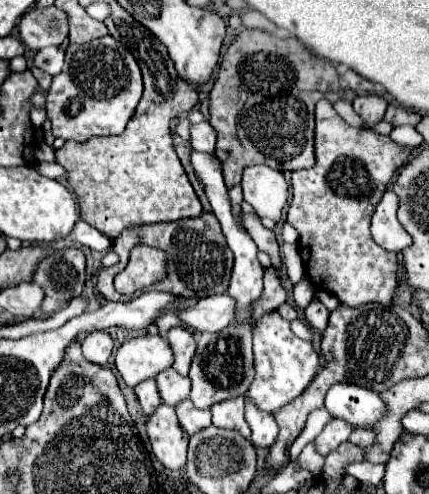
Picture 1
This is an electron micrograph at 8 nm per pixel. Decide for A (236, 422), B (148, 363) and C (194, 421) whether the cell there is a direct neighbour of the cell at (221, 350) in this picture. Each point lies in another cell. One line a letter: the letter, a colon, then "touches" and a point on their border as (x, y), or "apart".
A: touches (227, 399)
B: apart
C: touches (197, 407)

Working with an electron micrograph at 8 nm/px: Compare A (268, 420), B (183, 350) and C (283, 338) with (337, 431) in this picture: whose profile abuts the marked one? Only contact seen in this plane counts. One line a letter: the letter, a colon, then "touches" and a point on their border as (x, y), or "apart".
A: apart
B: apart
C: apart

